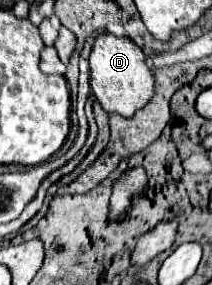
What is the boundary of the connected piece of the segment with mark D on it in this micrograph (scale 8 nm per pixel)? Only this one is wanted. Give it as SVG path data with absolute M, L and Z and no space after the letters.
M111 33L97 37L89 57L91 67L89 83L95 99L107 113L133 117L151 101L151 97L155 95L155 77L145 61L147 57L143 49L139 49L129 37L117 37Z

